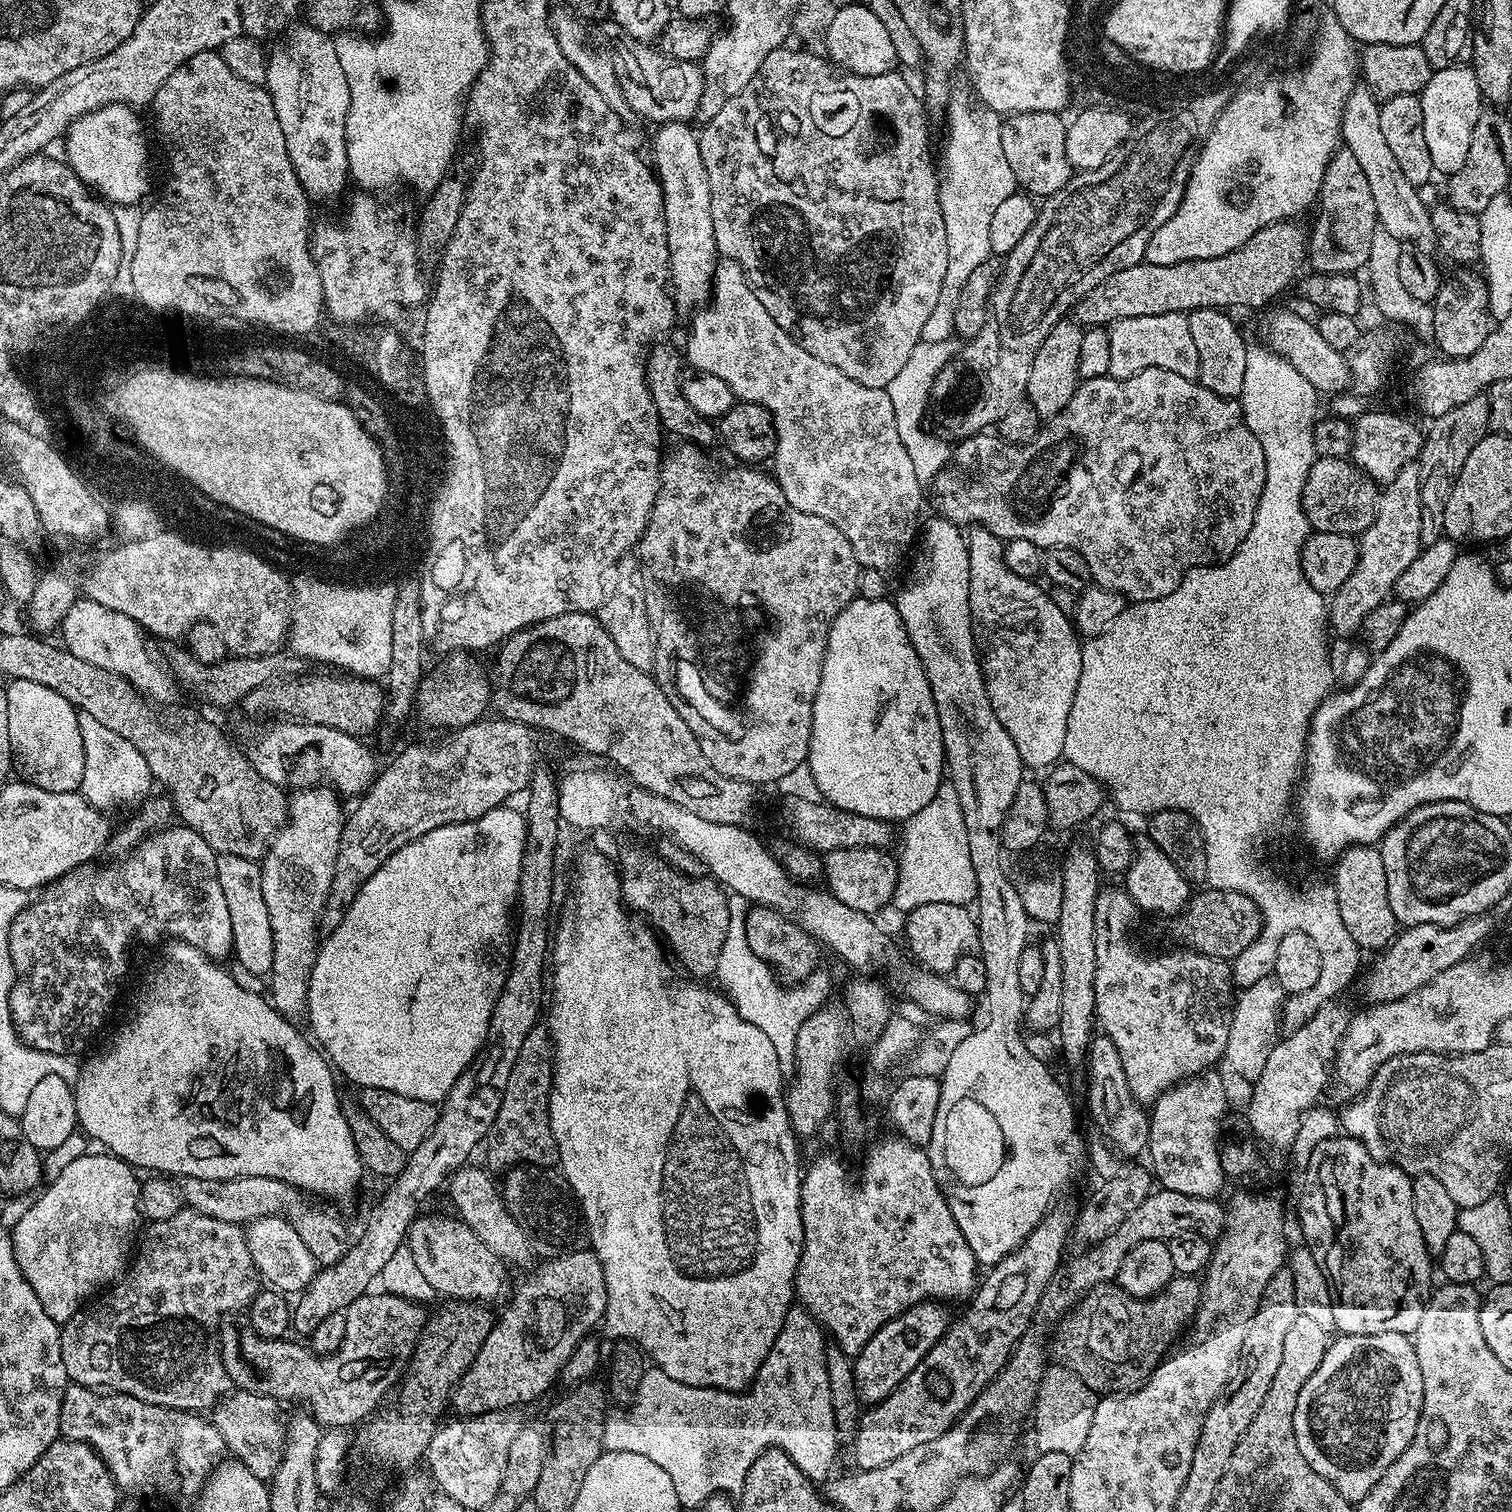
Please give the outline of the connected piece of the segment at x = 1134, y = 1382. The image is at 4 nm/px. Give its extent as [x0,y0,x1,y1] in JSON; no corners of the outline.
[1050,1274,1200,1394]

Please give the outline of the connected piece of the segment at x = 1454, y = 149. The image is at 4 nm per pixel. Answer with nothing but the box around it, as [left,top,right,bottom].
[1419,66,1482,174]

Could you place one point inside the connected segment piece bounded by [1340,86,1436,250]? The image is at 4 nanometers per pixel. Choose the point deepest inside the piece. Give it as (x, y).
(1399, 207)

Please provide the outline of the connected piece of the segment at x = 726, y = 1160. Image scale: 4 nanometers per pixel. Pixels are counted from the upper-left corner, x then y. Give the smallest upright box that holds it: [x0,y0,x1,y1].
[546,852,804,1392]

